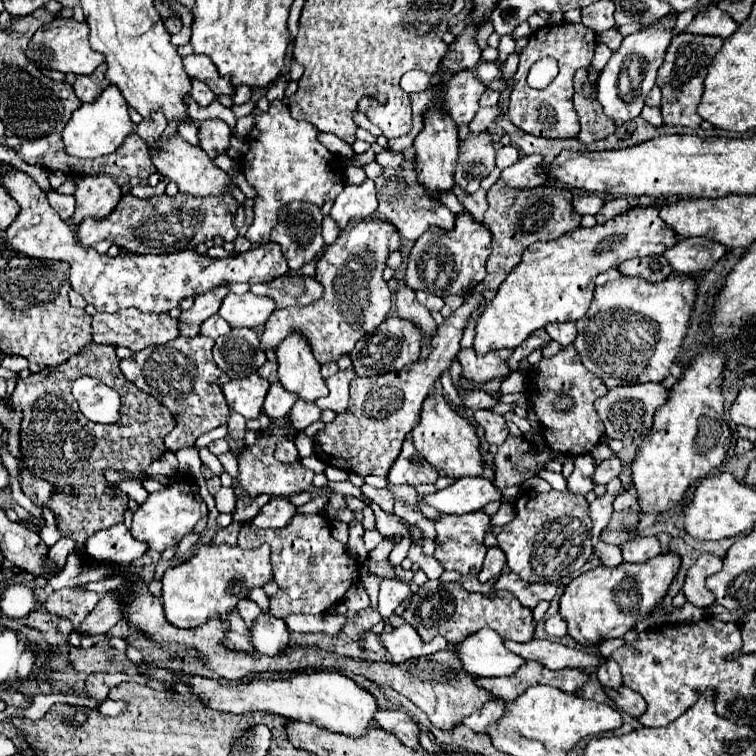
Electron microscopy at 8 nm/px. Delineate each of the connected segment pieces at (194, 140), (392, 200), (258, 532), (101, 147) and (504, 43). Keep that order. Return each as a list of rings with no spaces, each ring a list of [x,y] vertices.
[[[190,117],[178,122],[177,132],[179,135],[185,135],[185,139],[192,145],[199,145],[198,129]]]
[[[383,167],[383,173],[375,179],[375,185],[379,195],[379,217],[391,221],[409,241],[421,237],[431,225],[437,225],[441,229],[451,229],[455,225],[455,215],[443,203],[431,203],[431,199],[427,199],[423,187],[419,187],[419,181],[415,179],[415,169]]]
[[[295,515],[293,521],[283,529],[251,529],[243,523],[239,532],[239,545],[253,549],[267,543],[271,547],[273,577],[279,591],[269,597],[269,613],[285,619],[289,613],[311,613],[319,615],[341,603],[347,589],[359,581],[361,563],[347,553],[347,547],[333,539],[331,523],[325,515]]]
[[[111,85],[107,87],[107,91],[101,93],[101,97],[95,103],[89,103],[89,105],[85,103],[81,105],[81,109],[77,109],[67,121],[61,135],[63,135],[67,155],[81,157],[81,159],[95,159],[95,157],[113,153],[123,143],[123,139],[129,133],[133,133],[133,129],[135,129],[135,123],[129,119],[127,101],[119,93],[119,89]]]
[[[505,35],[505,37],[501,37],[501,43],[499,43],[499,47],[497,47],[497,51],[499,51],[499,57],[497,57],[497,63],[499,65],[503,65],[505,63],[505,59],[515,51],[515,41],[511,39],[511,35]]]

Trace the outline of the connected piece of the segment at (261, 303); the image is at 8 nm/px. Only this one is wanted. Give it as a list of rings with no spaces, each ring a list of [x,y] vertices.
[[[229,293],[219,309],[219,315],[231,325],[231,327],[263,327],[269,319],[269,315],[275,311],[275,301],[271,297],[261,297],[253,293],[235,295]]]

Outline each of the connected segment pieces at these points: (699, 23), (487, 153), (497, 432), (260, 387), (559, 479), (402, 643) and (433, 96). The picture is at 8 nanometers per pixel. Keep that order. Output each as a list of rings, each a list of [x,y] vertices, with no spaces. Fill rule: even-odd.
[[[707,7],[707,11],[699,11],[695,15],[695,19],[685,27],[685,31],[697,35],[719,35],[727,39],[735,31],[735,27],[737,23],[719,7]]]
[[[489,131],[469,133],[459,143],[459,161],[455,167],[455,183],[473,193],[479,189],[483,177],[487,177],[495,169],[495,149],[493,135]]]
[[[477,409],[477,411],[473,411],[473,419],[483,427],[485,439],[489,445],[501,445],[507,439],[509,429],[507,429],[503,415],[499,415],[491,409]]]
[[[253,373],[239,381],[229,381],[221,389],[227,399],[227,405],[233,411],[241,413],[245,419],[257,419],[269,389],[269,381]]]
[[[541,469],[539,473],[537,473],[541,479],[545,479],[553,489],[557,489],[557,491],[565,491],[565,477],[563,475],[559,475],[559,473],[555,473],[555,471],[549,471],[549,469]]]
[[[407,623],[393,627],[393,631],[389,631],[389,633],[383,631],[379,635],[379,643],[391,655],[391,663],[403,663],[413,657],[423,657],[423,655],[437,653],[441,649],[447,649],[447,641],[443,637],[435,637],[433,641],[425,643],[417,635],[417,631],[413,631]]]
[[[461,71],[461,73],[455,75],[455,79],[447,81],[447,83],[441,87],[441,93],[437,93],[435,87],[431,87],[431,91],[427,89],[427,91],[421,91],[421,93],[411,93],[411,103],[413,103],[413,127],[411,127],[411,131],[409,131],[407,135],[397,137],[397,139],[389,139],[389,147],[391,147],[393,151],[401,151],[401,149],[405,149],[405,147],[411,147],[411,145],[413,145],[413,139],[415,139],[417,133],[423,129],[423,115],[425,115],[425,111],[427,111],[429,107],[433,107],[433,105],[441,105],[443,109],[447,109],[449,115],[453,117],[453,121],[455,121],[457,125],[469,123],[469,121],[475,117],[477,109],[479,109],[479,97],[483,95],[485,89],[487,89],[485,83],[481,83],[473,71]]]

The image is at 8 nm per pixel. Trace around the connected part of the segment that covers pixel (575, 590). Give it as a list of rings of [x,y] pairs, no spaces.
[[[673,551],[661,553],[645,563],[621,563],[619,567],[597,567],[575,577],[563,591],[559,613],[569,625],[569,635],[581,645],[597,645],[601,639],[623,637],[665,597],[681,557]]]

